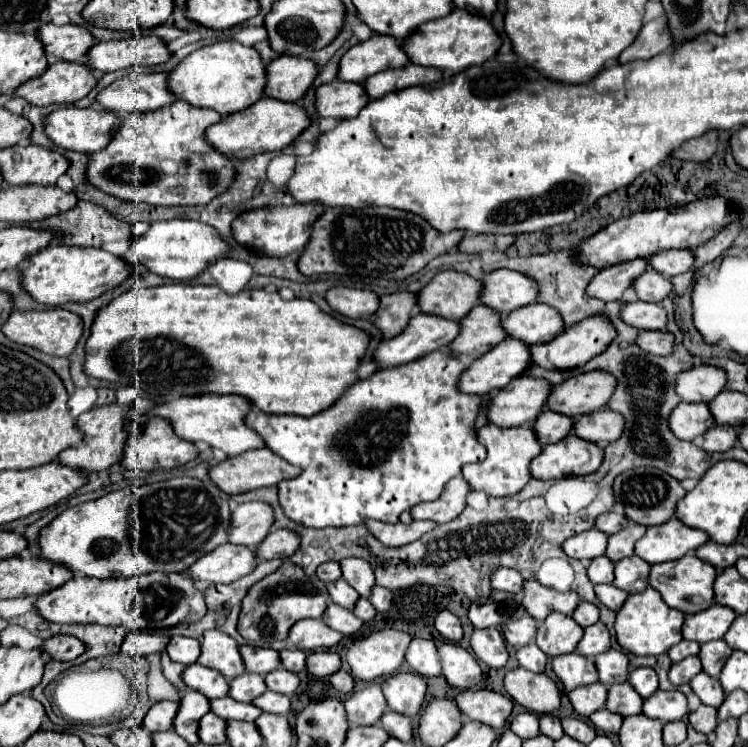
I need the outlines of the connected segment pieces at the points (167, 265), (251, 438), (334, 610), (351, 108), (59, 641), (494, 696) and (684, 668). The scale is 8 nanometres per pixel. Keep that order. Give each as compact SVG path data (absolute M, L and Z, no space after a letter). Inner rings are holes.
M165 220L151 222L149 230L131 240L129 252L123 256L133 268L147 268L153 274L171 278L171 280L191 280L199 272L203 272L215 258L225 256L229 246L211 230L211 226L195 220Z
M201 394L201 396L183 396L165 404L157 404L149 416L159 416L167 420L173 432L187 442L207 442L211 448L223 450L227 456L237 456L245 450L259 448L259 438L243 426L243 414L247 414L251 406L243 402L243 398L221 396L221 394Z
M333 602L327 604L327 610L323 614L323 622L341 634L355 634L363 624L363 622L359 622L359 618L353 618L351 610L345 610Z
M333 80L329 84L321 84L315 90L315 110L319 118L355 118L359 110L369 102L361 84Z
M53 636L49 640L43 642L41 650L45 654L49 654L51 660L59 660L59 662L71 662L77 656L81 656L85 652L83 642L79 642L73 636Z
M463 690L455 696L455 704L469 720L483 722L495 730L505 728L513 710L511 698L493 690Z
M691 656L691 658L685 658L685 660L681 660L681 662L677 662L677 664L671 666L671 670L669 670L669 682L673 686L681 686L681 684L687 684L699 672L701 672L699 658Z

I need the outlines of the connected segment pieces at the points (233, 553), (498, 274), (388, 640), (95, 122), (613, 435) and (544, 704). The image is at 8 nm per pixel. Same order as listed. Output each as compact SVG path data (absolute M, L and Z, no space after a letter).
M221 544L213 552L199 558L199 562L193 562L185 574L193 582L229 584L249 574L255 564L257 558L251 548Z
M493 270L483 278L479 302L505 316L535 302L535 282L515 270Z
M379 630L363 640L357 640L347 650L351 674L359 680L371 682L379 676L391 676L405 660L405 650L411 642L407 632Z
M65 106L65 108L59 108L43 118L43 132L57 148L91 154L109 142L109 136L115 132L115 126L119 126L119 122L121 122L119 116L107 114L107 110Z
M597 410L591 414L583 414L573 422L573 434L587 442L595 444L609 444L615 442L623 432L623 418L613 410Z
M515 668L505 674L503 686L507 694L529 712L549 714L561 704L559 690L547 674L535 674L523 668Z

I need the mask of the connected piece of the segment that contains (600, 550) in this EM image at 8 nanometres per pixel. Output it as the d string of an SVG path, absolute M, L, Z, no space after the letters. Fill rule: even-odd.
M593 528L593 530L567 538L561 548L569 558L593 560L593 558L605 554L605 546L607 546L607 536L599 534L599 530Z

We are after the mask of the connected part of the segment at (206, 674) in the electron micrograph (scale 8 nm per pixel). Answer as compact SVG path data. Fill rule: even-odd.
M197 662L185 666L181 678L183 678L183 682L185 682L187 688L201 692L201 694L207 696L209 700L213 700L213 698L223 698L223 696L227 696L227 692L229 692L227 680L225 680L217 670L205 668L205 666L197 664Z

